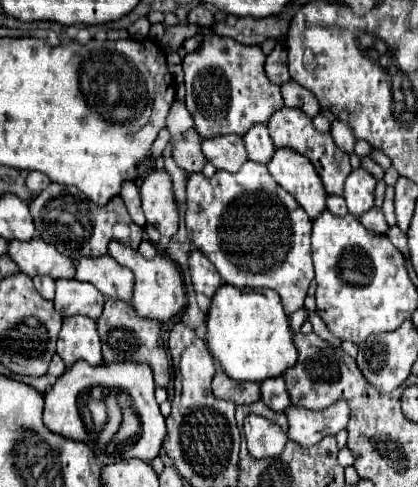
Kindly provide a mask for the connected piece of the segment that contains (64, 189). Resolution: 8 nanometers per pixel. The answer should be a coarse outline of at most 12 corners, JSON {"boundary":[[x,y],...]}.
{"boundary":[[52,182],[30,202],[38,236],[72,262],[142,242],[120,196],[88,204]]}

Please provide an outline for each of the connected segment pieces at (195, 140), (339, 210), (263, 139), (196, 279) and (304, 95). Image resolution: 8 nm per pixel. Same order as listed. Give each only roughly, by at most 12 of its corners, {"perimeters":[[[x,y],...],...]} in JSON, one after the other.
{"perimeters":[[[194,128],[174,142],[172,158],[188,174],[200,172],[206,156]],[[328,196],[326,206],[334,216],[346,216],[342,196]],[[254,124],[242,136],[248,158],[266,164],[274,154],[266,124]],[[202,252],[188,256],[194,290],[210,298],[222,284]],[[292,80],[280,86],[284,104],[314,118],[318,100]]]}

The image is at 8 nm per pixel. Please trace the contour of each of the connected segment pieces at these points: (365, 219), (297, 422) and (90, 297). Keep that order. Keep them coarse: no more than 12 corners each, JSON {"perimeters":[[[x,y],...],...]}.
{"perimeters":[[[370,208],[360,216],[364,228],[386,234],[380,208]],[[346,402],[318,412],[288,406],[288,438],[306,448],[344,430]],[[56,280],[60,316],[98,318],[104,296],[86,282]]]}

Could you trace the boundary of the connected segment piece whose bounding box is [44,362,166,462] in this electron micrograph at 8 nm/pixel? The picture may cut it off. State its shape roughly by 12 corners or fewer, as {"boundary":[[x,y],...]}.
{"boundary":[[76,362],[44,394],[50,430],[94,444],[78,410],[82,390],[130,394],[140,418],[124,458],[150,462],[166,436],[146,364]]}

